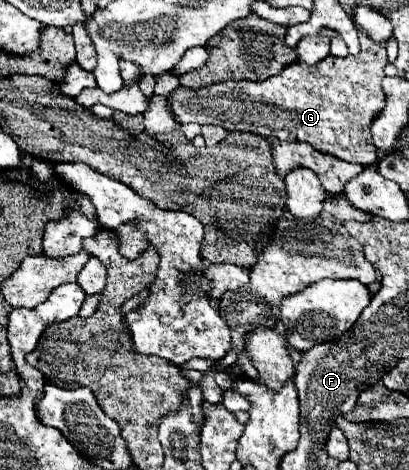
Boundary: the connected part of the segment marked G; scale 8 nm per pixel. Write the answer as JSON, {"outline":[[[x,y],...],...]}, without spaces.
{"outline":[[[360,34],[360,48],[356,56],[328,56],[314,66],[298,60],[264,82],[228,80],[196,90],[178,86],[166,98],[168,108],[180,124],[216,124],[226,130],[246,130],[284,142],[308,142],[344,162],[370,166],[376,162],[370,122],[384,108],[380,82],[388,56],[384,46],[376,46],[364,34]]]}

